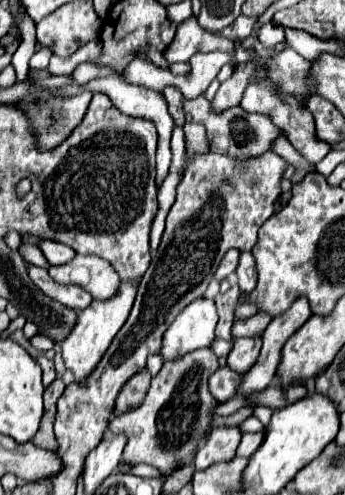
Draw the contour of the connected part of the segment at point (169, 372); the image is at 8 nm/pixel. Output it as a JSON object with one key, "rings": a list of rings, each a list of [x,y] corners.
{"rings":[[[194,350],[176,362],[164,362],[162,370],[152,378],[150,388],[140,406],[116,416],[110,422],[112,432],[124,432],[128,444],[122,460],[130,464],[150,464],[162,472],[172,472],[176,462],[190,464],[212,420],[216,400],[208,394],[208,376],[218,370],[218,356],[212,350]]]}

